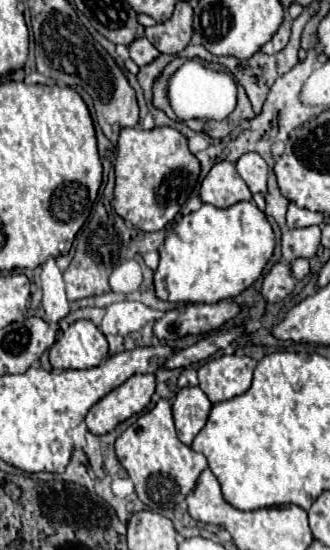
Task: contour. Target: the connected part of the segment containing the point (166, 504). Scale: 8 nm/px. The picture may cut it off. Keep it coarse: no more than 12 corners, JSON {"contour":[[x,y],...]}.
{"contour":[[169,400],[115,440],[153,512],[195,488],[207,458],[177,438]]}

